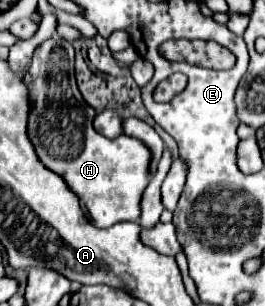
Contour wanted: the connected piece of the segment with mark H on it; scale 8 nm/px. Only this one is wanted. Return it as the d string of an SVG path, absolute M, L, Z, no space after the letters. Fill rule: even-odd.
M53 35L35 49L29 69L29 93L33 93L29 139L41 163L69 181L93 225L111 227L121 221L139 221L141 197L151 179L151 149L125 133L117 139L107 139L93 129L93 109L77 107L73 61L73 45L59 35Z

